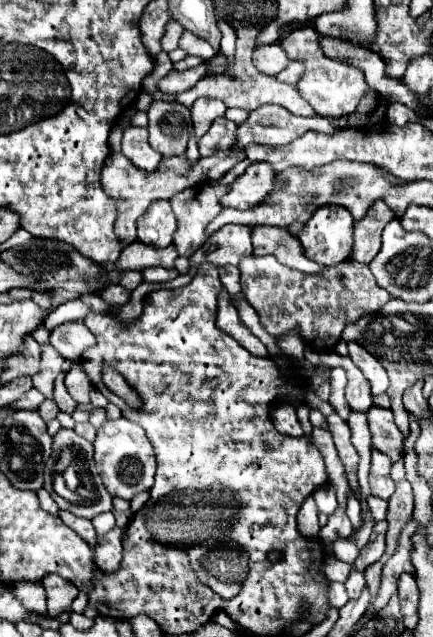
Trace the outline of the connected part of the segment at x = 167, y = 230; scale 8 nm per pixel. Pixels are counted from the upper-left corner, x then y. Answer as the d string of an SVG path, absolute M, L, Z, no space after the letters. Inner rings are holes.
M168 200L154 202L136 222L138 240L156 248L164 248L172 244L172 236L176 232L176 218ZM160 238L160 240L152 240Z

